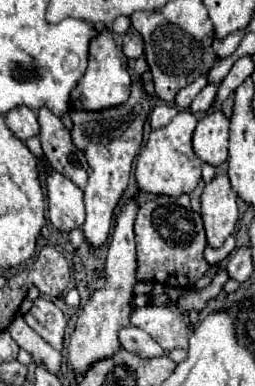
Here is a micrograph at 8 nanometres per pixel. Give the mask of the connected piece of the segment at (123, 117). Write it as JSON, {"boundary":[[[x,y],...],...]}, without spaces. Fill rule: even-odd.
{"boundary":[[[141,81],[131,85],[131,97],[119,107],[103,111],[69,111],[73,121],[71,139],[75,147],[83,149],[89,163],[89,181],[85,187],[85,223],[83,233],[91,249],[101,247],[111,231],[115,207],[129,185],[131,165],[143,141],[143,123],[149,115],[149,99]]]}

